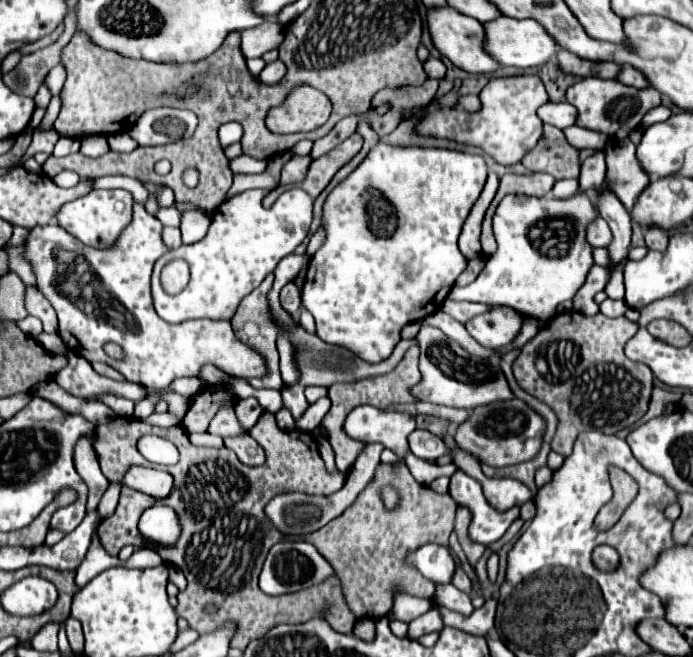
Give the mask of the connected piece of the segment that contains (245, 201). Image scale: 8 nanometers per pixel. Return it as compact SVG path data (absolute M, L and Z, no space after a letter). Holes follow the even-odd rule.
M269 189L259 191L243 191L227 201L223 201L213 217L207 235L193 243L181 245L173 249L171 255L163 255L153 269L153 303L157 315L169 323L183 323L189 319L231 319L239 301L251 293L261 281L277 267L277 263L295 251L301 241L309 233L309 225L313 219L313 197L305 191L285 191L271 209L261 205L261 199L269 193ZM243 231L243 233L241 233ZM183 259L191 267L191 281L183 293L169 299L159 287L159 273L161 269L173 261Z

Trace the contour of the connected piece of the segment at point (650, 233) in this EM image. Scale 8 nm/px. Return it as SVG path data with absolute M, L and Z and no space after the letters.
M657 227L645 229L645 241L647 241L647 247L653 251L661 251L661 253L667 251L667 233Z

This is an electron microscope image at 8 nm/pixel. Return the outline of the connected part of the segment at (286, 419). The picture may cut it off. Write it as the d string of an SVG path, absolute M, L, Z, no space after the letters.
M283 407L279 413L275 413L275 417L277 417L277 425L281 429L293 429L295 427L295 419L291 417L291 411L289 409Z

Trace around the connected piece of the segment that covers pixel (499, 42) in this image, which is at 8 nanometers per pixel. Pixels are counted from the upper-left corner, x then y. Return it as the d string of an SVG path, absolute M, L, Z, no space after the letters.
M501 15L495 21L487 21L487 25L483 25L483 31L485 31L483 49L489 49L491 57L495 57L495 61L499 61L501 65L513 65L519 69L537 67L549 63L559 51L557 43L551 41L551 37L547 37L547 31L533 19L521 21L521 19L511 19Z

